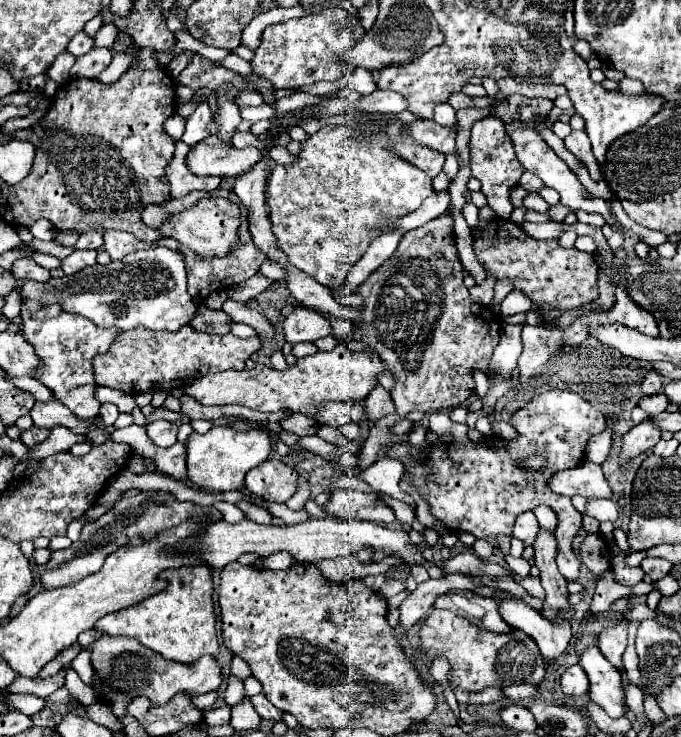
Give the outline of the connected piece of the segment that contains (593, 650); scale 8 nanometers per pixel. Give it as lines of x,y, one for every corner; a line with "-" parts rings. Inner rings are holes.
589,646
579,658
579,664
589,676
591,700
597,706
601,706
611,718
625,716
625,694
623,694
623,682
619,670
605,660
605,656
599,652
597,646
-
613,706
617,710
615,712
617,716
613,716

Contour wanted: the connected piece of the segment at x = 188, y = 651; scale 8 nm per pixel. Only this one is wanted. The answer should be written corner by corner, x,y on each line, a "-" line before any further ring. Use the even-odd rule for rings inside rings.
205,564
183,566
179,570
165,570
161,578
167,580
167,588
127,612
113,612
97,622
97,630
109,636
129,636
143,646
161,654
165,660
193,664
203,654
219,654
219,642
215,634
215,604
213,604
213,580
211,570

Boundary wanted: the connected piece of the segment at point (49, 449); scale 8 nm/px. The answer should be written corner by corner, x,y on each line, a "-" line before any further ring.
56,426
45,441
30,447
29,460
41,461
56,453
69,451
72,445
86,439
87,435
75,435
65,427

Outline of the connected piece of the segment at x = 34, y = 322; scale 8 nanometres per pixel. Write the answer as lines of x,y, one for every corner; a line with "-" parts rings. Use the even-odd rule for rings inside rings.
23,300
21,304
23,334
25,340
35,348
41,364
35,372
35,378
45,384
53,396
65,404
77,418
93,418
99,414
99,400
95,398
95,378
93,378
93,358
105,354
115,342
117,328
99,328
83,316
65,312
59,304
43,306
39,302

